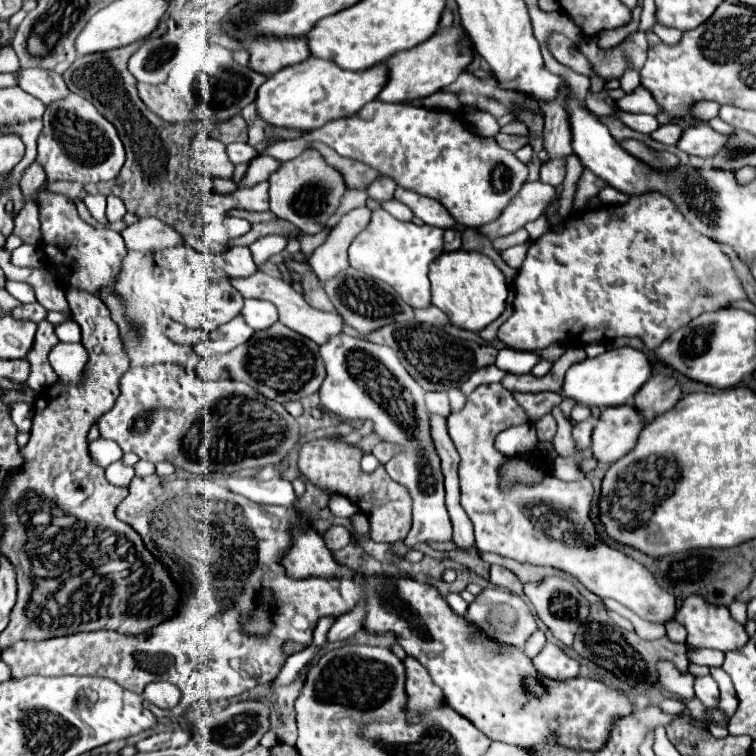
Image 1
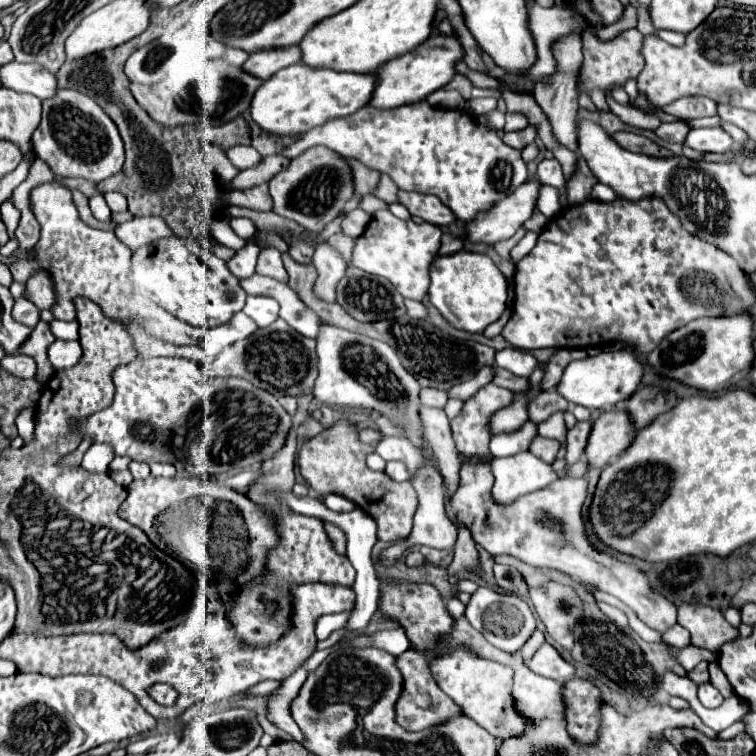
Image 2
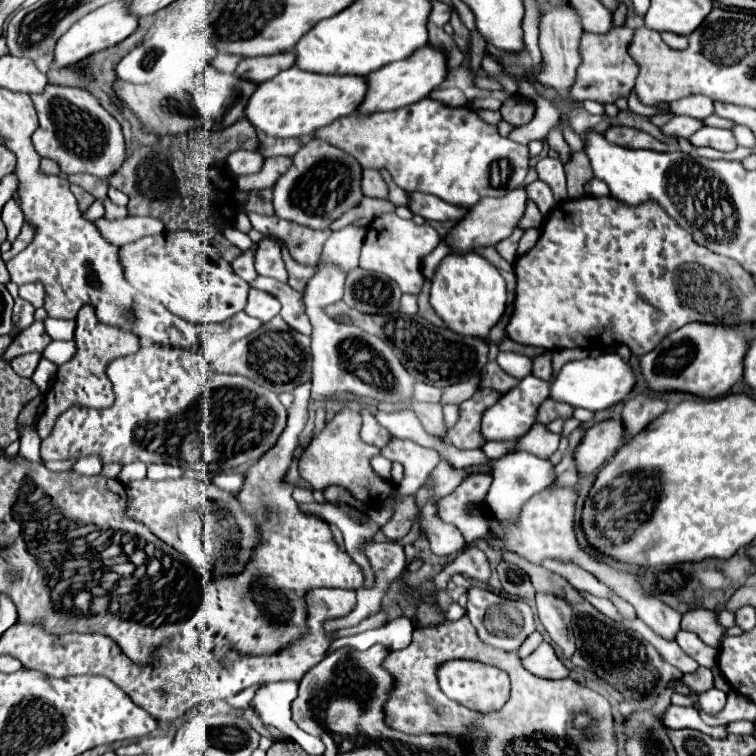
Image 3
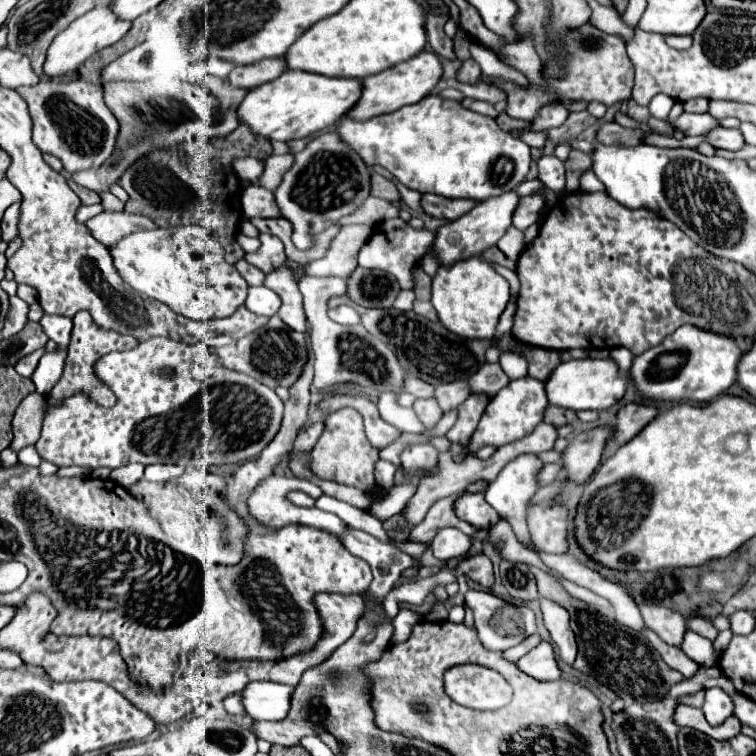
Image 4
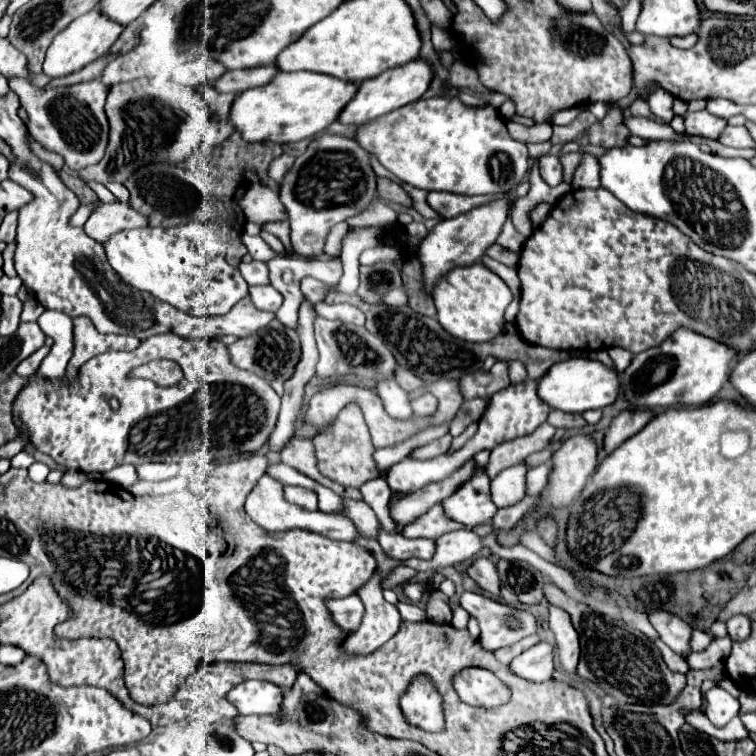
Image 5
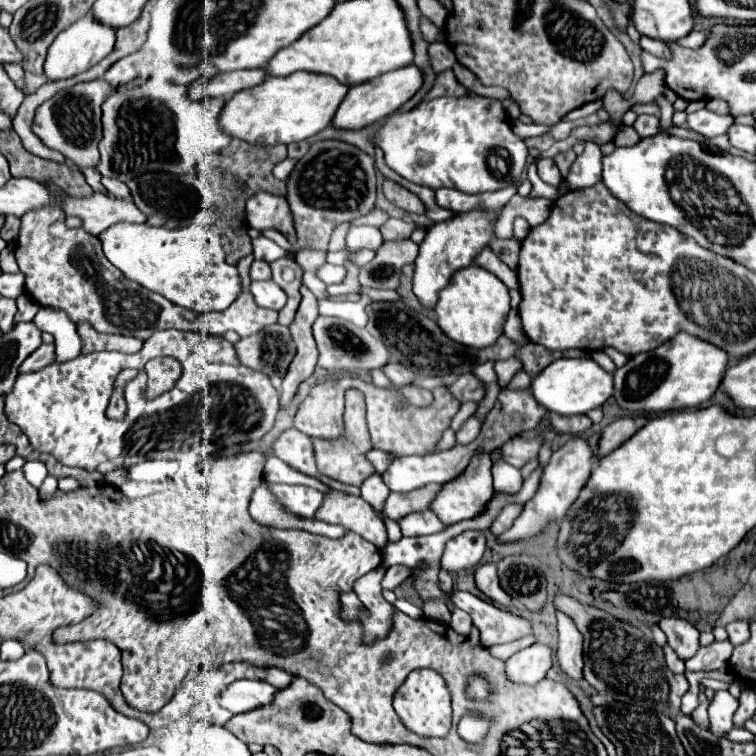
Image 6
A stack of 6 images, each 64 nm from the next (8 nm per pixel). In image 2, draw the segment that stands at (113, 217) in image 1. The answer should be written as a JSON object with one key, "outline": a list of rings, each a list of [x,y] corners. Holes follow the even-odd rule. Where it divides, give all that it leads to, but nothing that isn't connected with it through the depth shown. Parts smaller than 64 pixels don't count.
{"outline":[[[108,192],[108,194],[104,194],[104,198],[106,198],[112,212],[124,212],[128,208],[126,198],[122,194],[118,194],[118,192]]]}

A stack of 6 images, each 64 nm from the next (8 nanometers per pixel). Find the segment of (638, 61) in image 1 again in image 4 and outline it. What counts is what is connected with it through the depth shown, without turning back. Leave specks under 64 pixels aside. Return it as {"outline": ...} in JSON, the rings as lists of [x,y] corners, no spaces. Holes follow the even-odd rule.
{"outline":[[[588,22],[566,34],[564,44],[568,46],[568,76],[564,80],[546,80],[550,82],[560,96],[570,100],[584,100],[584,102],[602,102],[612,106],[622,100],[630,100],[632,86],[634,86],[634,68],[626,54],[626,40],[622,36],[604,34],[590,26]]]}

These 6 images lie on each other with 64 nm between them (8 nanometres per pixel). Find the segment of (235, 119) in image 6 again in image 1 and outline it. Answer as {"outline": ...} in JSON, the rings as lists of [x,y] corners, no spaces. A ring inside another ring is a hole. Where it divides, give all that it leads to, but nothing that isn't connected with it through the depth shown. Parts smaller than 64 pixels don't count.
{"outline":[[[310,56],[304,62],[286,66],[276,74],[272,74],[258,90],[256,106],[260,118],[264,118],[268,124],[308,132],[324,126],[328,120],[338,120],[356,114],[364,104],[378,98],[386,82],[388,82],[386,64],[352,72],[352,70],[342,70],[332,60]]]}

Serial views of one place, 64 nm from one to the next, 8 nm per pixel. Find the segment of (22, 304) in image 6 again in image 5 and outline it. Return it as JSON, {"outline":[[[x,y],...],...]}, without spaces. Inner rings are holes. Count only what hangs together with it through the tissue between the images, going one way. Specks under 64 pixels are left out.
{"outline":[[[28,300],[24,302],[24,312],[22,312],[22,322],[36,322],[40,318],[40,314],[44,312],[44,308],[38,304],[38,300]]]}

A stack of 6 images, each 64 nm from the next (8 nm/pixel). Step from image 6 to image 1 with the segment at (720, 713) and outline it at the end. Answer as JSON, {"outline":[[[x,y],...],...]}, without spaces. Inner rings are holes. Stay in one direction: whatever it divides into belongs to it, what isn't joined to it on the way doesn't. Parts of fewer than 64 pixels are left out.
{"outline":[[[708,674],[708,676],[696,676],[696,680],[694,680],[694,690],[696,690],[696,696],[698,696],[706,706],[716,706],[718,696],[720,696],[720,690],[718,690],[716,680],[714,680],[710,674]]]}

